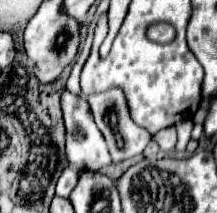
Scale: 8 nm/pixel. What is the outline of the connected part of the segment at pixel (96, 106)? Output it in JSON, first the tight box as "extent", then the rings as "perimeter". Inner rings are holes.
{"extent":[88,88,152,162],"perimeter":[[[114,88],[102,94],[88,96],[88,102],[94,120],[108,142],[112,162],[140,156],[152,136],[132,122],[122,90]]]}

